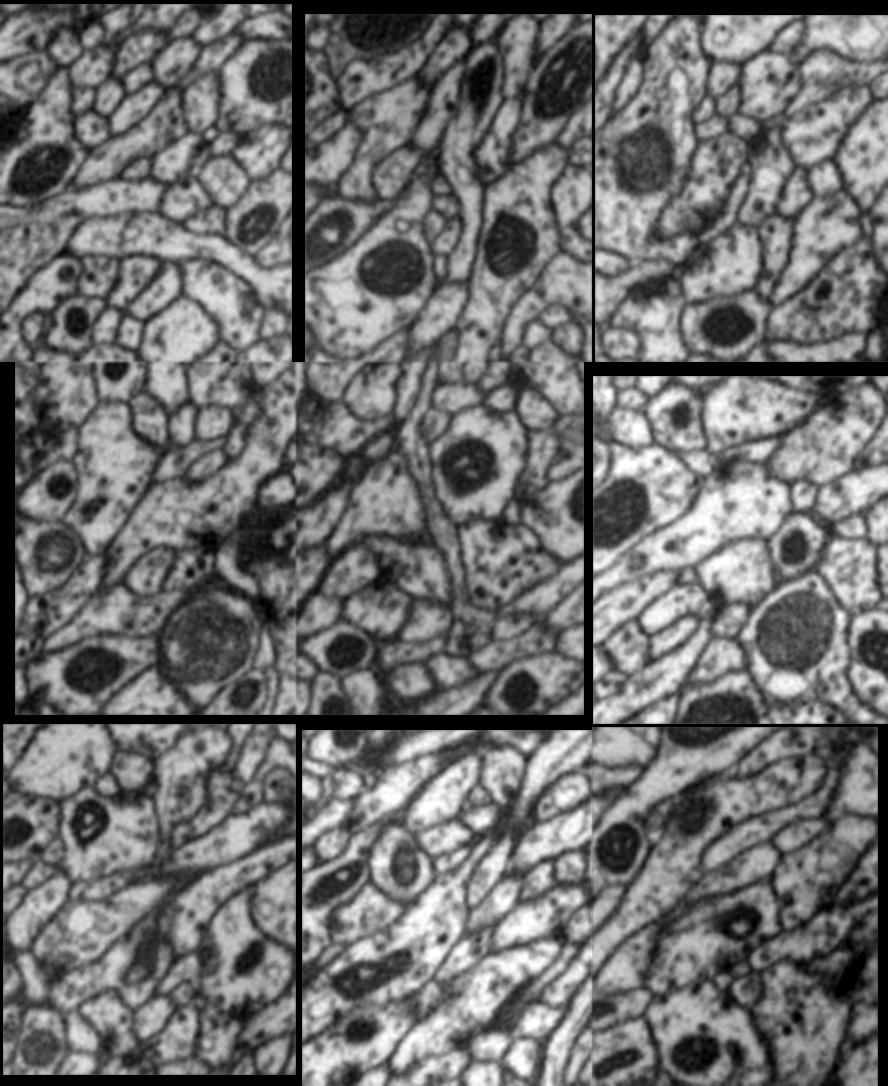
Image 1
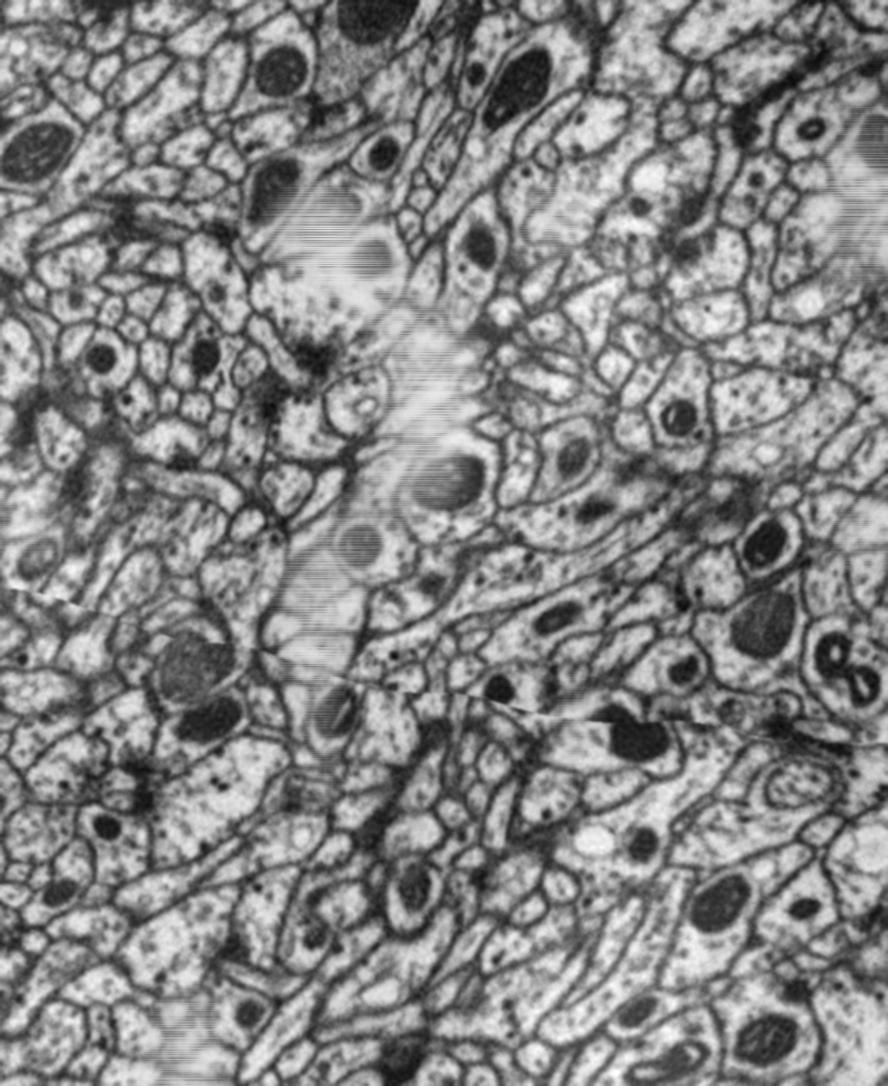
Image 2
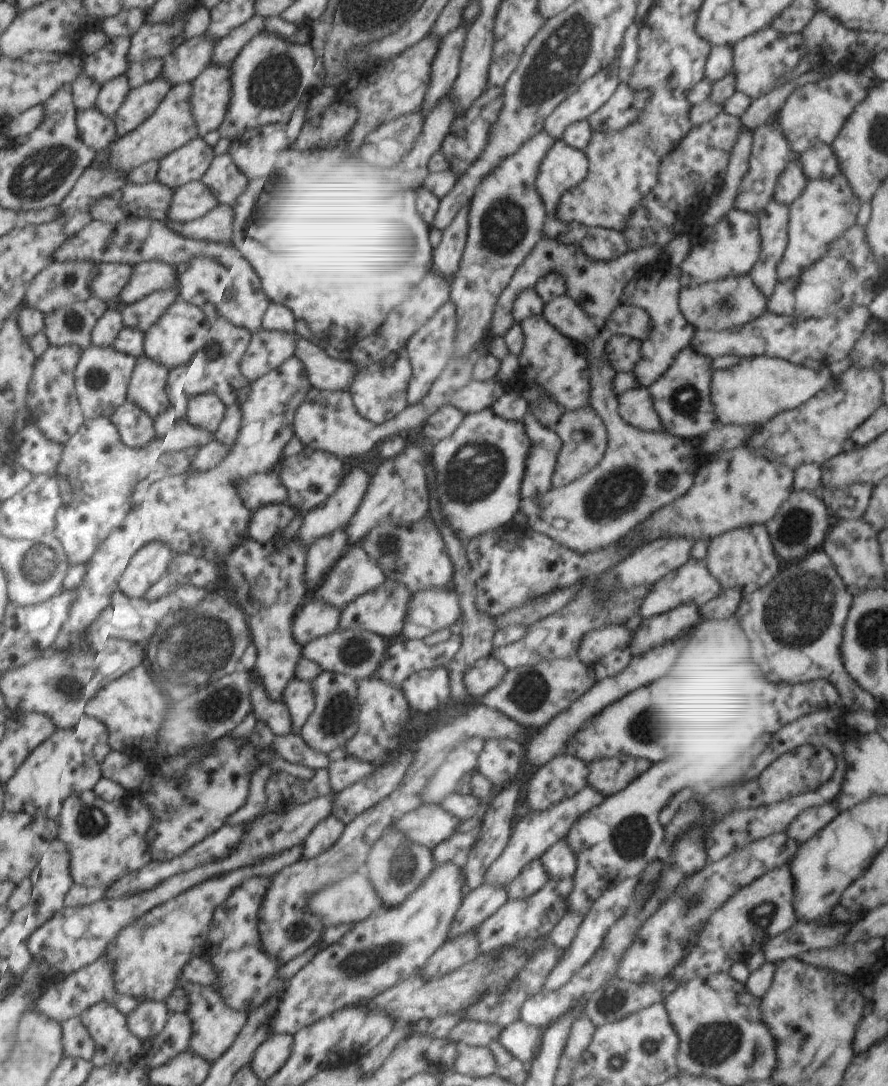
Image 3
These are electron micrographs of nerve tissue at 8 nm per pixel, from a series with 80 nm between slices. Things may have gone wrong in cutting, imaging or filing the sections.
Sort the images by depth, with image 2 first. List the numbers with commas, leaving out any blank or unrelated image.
2, 3, 1

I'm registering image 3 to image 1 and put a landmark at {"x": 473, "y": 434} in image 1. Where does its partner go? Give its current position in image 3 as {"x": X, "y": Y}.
{"x": 484, "y": 434}

